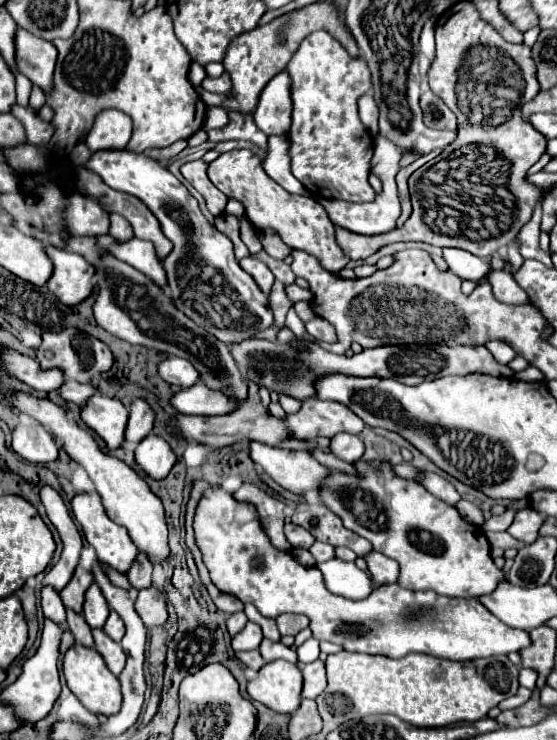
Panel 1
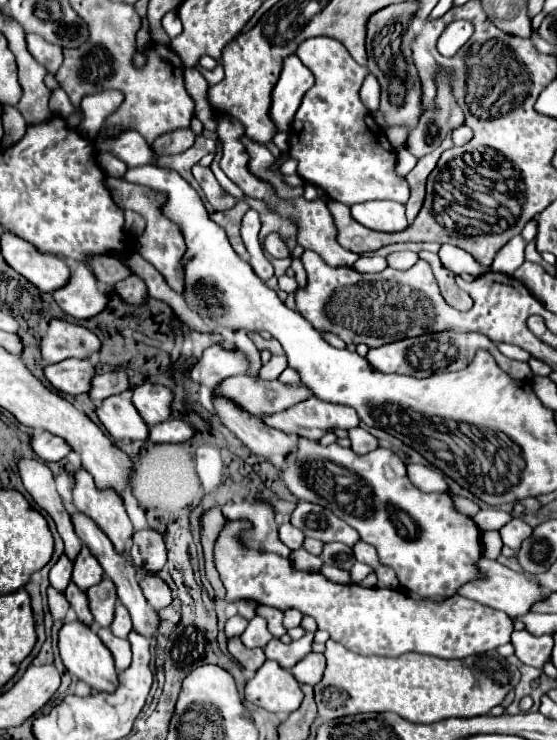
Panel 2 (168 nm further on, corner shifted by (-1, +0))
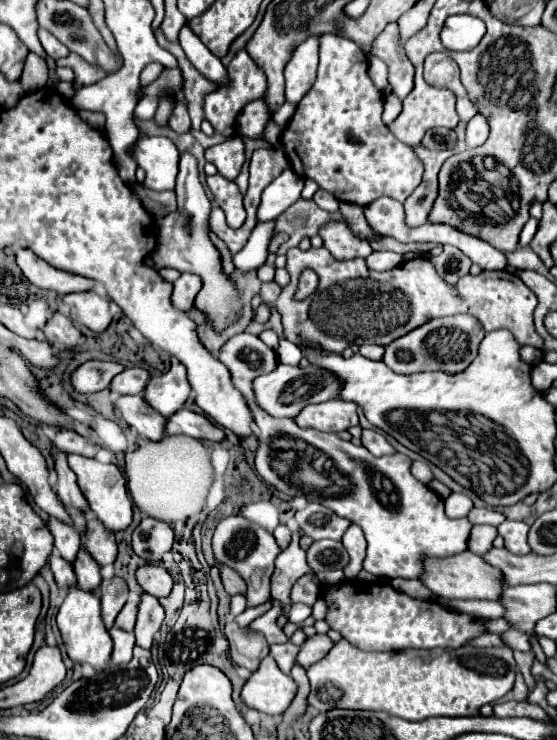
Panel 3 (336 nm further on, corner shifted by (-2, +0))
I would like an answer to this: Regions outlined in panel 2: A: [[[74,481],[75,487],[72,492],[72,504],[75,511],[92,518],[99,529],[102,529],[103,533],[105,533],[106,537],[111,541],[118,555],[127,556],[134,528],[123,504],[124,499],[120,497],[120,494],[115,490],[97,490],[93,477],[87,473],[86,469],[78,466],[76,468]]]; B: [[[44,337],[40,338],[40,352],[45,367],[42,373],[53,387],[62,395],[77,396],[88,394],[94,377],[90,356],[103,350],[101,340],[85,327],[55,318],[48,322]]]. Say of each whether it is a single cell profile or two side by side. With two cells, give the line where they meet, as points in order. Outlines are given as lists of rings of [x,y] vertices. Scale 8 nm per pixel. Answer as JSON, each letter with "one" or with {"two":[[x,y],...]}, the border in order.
{"A":"one","B":{"two":[[88,358],[69,357],[45,365]]}}

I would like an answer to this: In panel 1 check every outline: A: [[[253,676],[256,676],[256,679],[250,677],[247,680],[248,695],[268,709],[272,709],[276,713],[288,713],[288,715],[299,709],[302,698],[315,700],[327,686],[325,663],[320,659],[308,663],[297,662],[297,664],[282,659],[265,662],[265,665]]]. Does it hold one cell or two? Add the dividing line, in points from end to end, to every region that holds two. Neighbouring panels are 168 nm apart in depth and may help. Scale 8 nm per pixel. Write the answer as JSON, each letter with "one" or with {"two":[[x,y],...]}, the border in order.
{"A":{"two":[[297,664],[297,669],[301,673],[302,678],[300,694],[303,697]]}}

